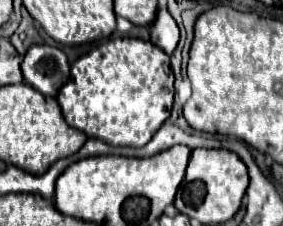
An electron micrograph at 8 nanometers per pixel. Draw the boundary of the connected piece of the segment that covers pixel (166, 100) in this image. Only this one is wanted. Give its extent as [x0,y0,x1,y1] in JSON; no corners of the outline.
[56,38,174,146]

